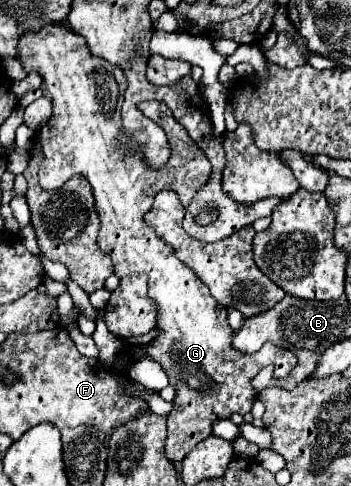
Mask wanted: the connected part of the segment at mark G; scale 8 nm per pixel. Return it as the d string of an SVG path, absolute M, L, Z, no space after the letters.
M45 26L39 34L27 32L19 40L19 60L27 72L37 70L41 72L47 90L53 98L53 116L51 120L41 128L39 132L39 144L43 150L43 162L39 166L39 182L43 188L61 188L69 176L81 174L89 180L95 196L95 210L101 220L101 230L97 236L97 244L103 252L107 252L115 264L115 274L119 278L145 272L149 274L149 298L157 304L157 326L161 328L159 336L149 344L147 354L163 366L163 370L169 376L169 382L175 386L175 400L173 400L173 412L167 418L167 440L165 440L165 456L171 462L179 462L185 458L185 454L199 444L201 440L211 436L211 426L215 420L231 418L233 414L247 414L253 408L253 400L257 396L255 388L251 386L251 380L269 364L275 366L275 378L283 378L291 372L291 368L297 364L297 358L291 350L279 348L271 342L264 344L256 354L243 354L231 348L233 330L227 324L227 310L219 308L215 298L209 294L207 286L197 278L197 274L185 266L171 246L165 246L163 240L153 232L153 228L147 226L145 214L151 210L151 202L159 190L173 190L183 200L183 204L189 204L189 200L197 194L197 190L207 182L211 174L211 164L203 150L189 138L187 130L177 122L173 126L173 114L163 102L141 102L139 110L157 122L159 110L163 110L163 130L167 134L169 146L171 146L171 158L167 160L167 166L161 166L159 170L151 170L145 166L143 158L139 158L139 150L135 150L135 142L123 134L121 126L121 104L123 94L127 88L127 80L121 68L111 66L103 58L93 58L87 50L85 40L75 34L71 28L65 26Z

